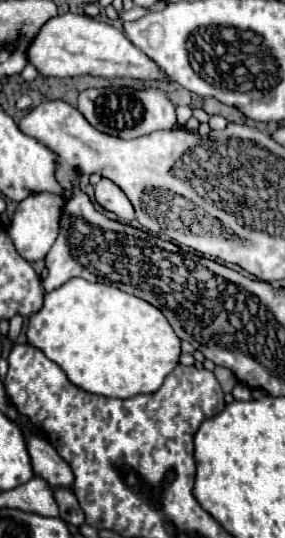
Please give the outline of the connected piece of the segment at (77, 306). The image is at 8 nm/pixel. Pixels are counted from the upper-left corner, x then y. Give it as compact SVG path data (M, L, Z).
M72 278L60 288L44 294L42 308L26 322L26 340L56 362L74 386L108 398L132 398L156 392L174 370L180 356L180 338L158 308L114 286L88 282L84 278Z

